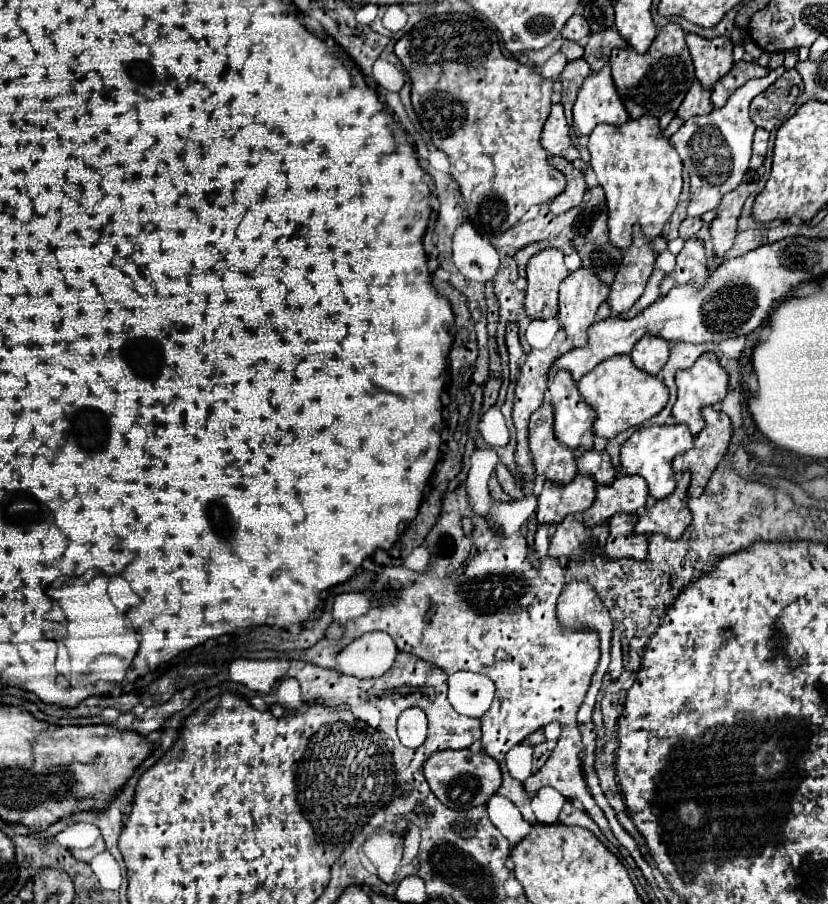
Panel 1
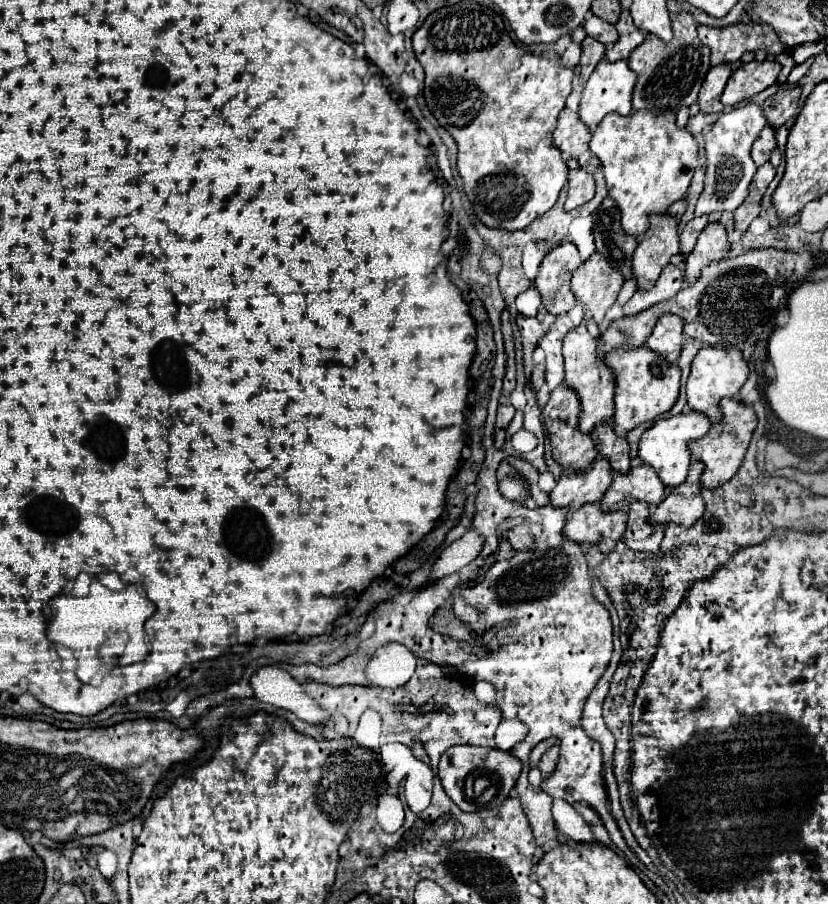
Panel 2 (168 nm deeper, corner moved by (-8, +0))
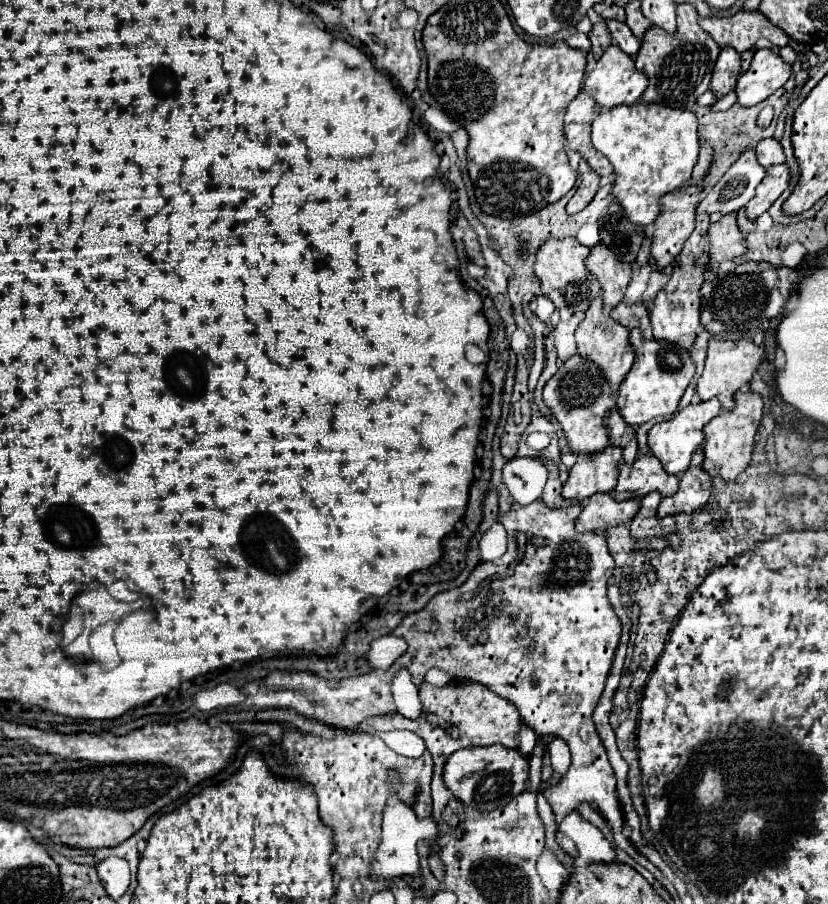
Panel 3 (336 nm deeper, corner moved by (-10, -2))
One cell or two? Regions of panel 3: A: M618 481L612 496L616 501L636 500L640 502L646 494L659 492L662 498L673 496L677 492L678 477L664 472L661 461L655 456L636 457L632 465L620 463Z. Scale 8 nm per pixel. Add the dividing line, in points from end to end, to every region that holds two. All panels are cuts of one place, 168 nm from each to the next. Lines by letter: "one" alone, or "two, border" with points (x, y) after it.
A: one

